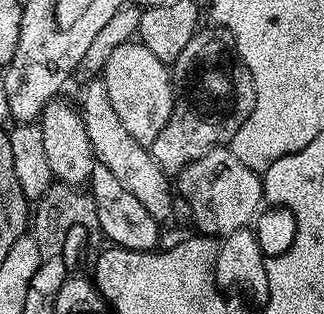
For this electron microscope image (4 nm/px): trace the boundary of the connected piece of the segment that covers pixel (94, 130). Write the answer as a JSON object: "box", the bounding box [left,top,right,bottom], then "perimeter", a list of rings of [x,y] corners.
{"box":[78,78,174,221],"perimeter":[[[96,78],[85,86],[84,97],[78,100],[78,107],[97,161],[118,177],[118,182],[122,182],[122,186],[126,186],[126,190],[134,194],[134,198],[138,198],[142,206],[146,206],[146,211],[155,220],[171,221],[174,188],[173,185],[172,188],[168,185],[169,175],[161,170],[158,162],[154,162],[151,151],[145,145],[134,142],[132,135],[126,131],[126,126],[122,126],[110,103],[110,94],[106,94],[103,79]]]}

